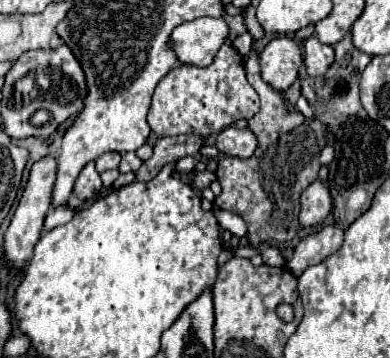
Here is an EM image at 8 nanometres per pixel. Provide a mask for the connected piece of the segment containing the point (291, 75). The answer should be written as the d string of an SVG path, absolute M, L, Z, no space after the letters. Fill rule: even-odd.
M273 37L259 55L261 77L275 91L285 93L297 79L301 67L301 49L291 37Z

